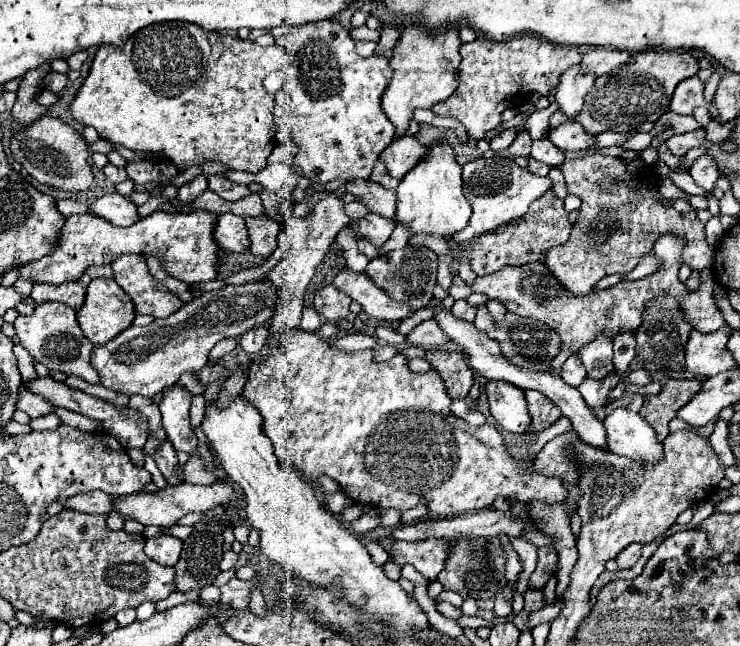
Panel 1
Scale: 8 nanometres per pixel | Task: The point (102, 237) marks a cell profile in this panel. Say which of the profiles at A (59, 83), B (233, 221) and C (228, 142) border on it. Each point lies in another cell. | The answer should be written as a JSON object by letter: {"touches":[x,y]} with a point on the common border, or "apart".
{"A":"apart","B":{"touches":[212,233]},"C":"apart"}

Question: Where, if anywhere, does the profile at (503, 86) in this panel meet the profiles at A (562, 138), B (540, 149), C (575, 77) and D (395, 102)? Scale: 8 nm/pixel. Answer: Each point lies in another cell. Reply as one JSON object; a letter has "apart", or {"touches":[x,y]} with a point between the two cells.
{"A":"apart","B":"apart","C":{"touches":[565,71]},"D":{"touches":[457,79]}}

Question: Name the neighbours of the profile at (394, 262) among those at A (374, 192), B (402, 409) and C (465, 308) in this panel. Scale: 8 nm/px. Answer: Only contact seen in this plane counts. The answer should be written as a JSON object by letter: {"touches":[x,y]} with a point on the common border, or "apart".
{"A":"apart","B":"apart","C":"apart"}

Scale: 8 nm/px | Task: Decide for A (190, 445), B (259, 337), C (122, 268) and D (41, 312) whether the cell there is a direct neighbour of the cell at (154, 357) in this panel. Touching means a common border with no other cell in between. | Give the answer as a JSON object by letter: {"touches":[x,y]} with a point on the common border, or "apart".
{"A":{"touches":[168,386]},"B":{"touches":[251,329]},"C":{"touches":[171,313]},"D":{"touches":[93,367]}}

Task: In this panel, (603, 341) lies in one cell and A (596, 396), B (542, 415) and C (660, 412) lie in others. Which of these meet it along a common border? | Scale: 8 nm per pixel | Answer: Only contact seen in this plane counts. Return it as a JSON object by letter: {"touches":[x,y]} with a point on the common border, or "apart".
{"A":{"touches":[601,377]},"B":"apart","C":"apart"}

